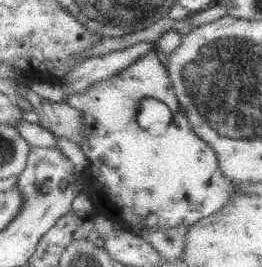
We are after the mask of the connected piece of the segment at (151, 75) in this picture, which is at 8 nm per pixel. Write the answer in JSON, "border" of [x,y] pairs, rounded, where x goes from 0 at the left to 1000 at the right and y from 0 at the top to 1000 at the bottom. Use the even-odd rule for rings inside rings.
{"border":[[[592,184],[565,187],[557,206],[519,221],[458,273],[355,311],[324,345],[252,348],[244,378],[313,419],[332,491],[321,536],[305,536],[305,554],[336,599],[317,652],[317,674],[328,682],[321,723],[336,723],[378,801],[397,801],[435,828],[473,828],[492,846],[489,861],[523,884],[542,888],[542,869],[557,861],[729,846],[840,790],[905,719],[931,708],[855,663],[817,558],[752,513],[725,479],[714,427],[679,378],[645,273]],[[546,367],[599,371],[653,408],[660,427],[649,498],[580,513],[519,461],[519,427]]]}

